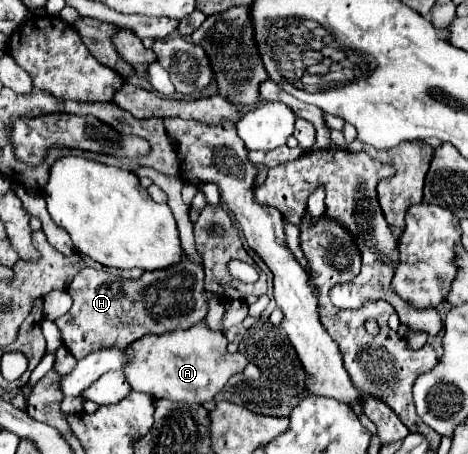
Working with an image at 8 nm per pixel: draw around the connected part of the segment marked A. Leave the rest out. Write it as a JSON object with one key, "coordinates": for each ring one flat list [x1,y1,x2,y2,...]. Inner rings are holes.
{"coordinates":[[205,321,187,331,179,329,160,336,147,335,125,349,133,357,123,370,132,390,181,403,211,401,225,387,229,377,242,372,249,363,239,352,227,353,225,335,207,329]]}

